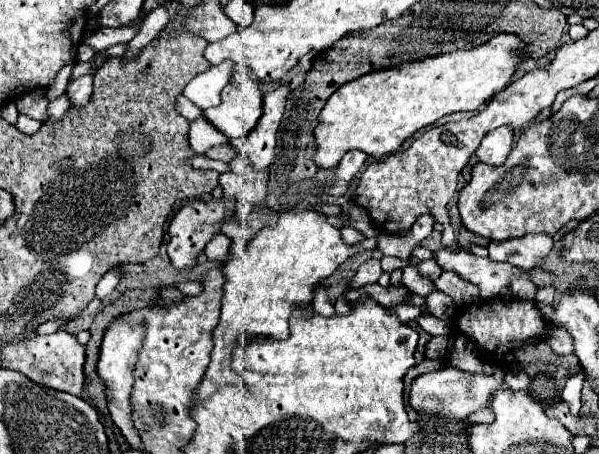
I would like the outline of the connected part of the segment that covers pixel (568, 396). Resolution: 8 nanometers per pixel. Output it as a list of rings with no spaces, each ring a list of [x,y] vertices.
[[[583,373],[571,377],[567,383],[565,383],[565,389],[563,389],[563,395],[561,399],[569,405],[571,409],[571,415],[577,417],[579,411],[581,411],[581,387],[583,387]]]

